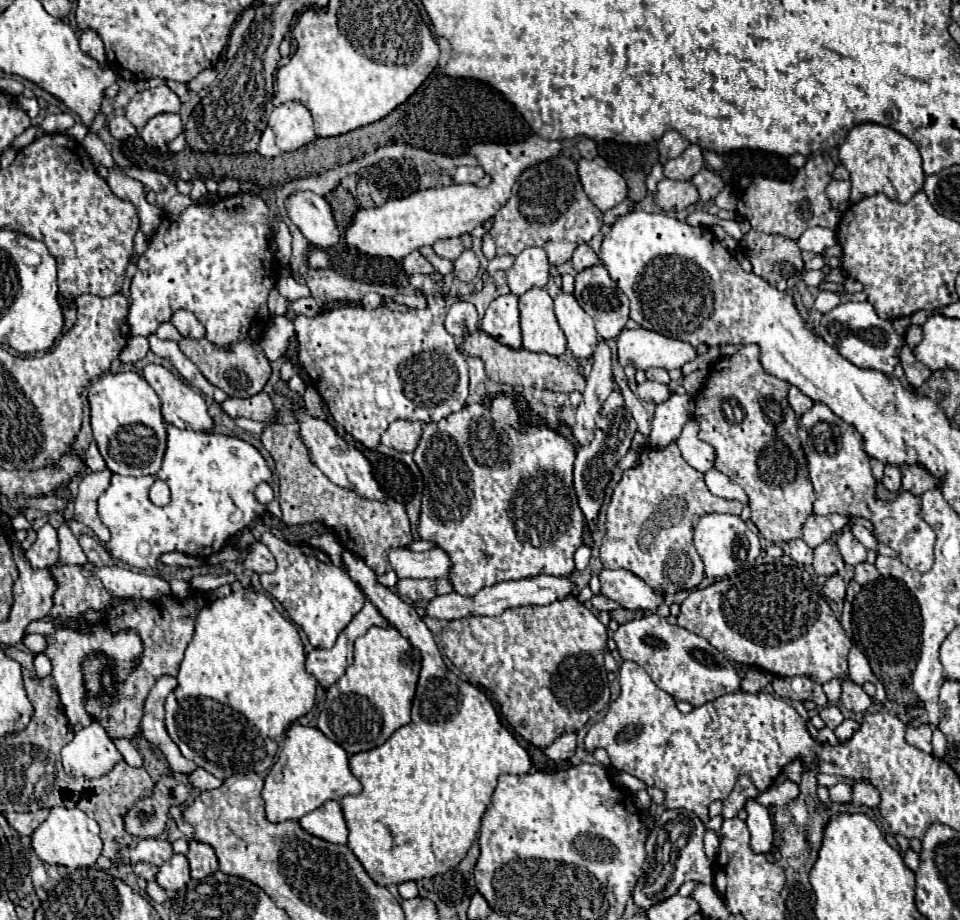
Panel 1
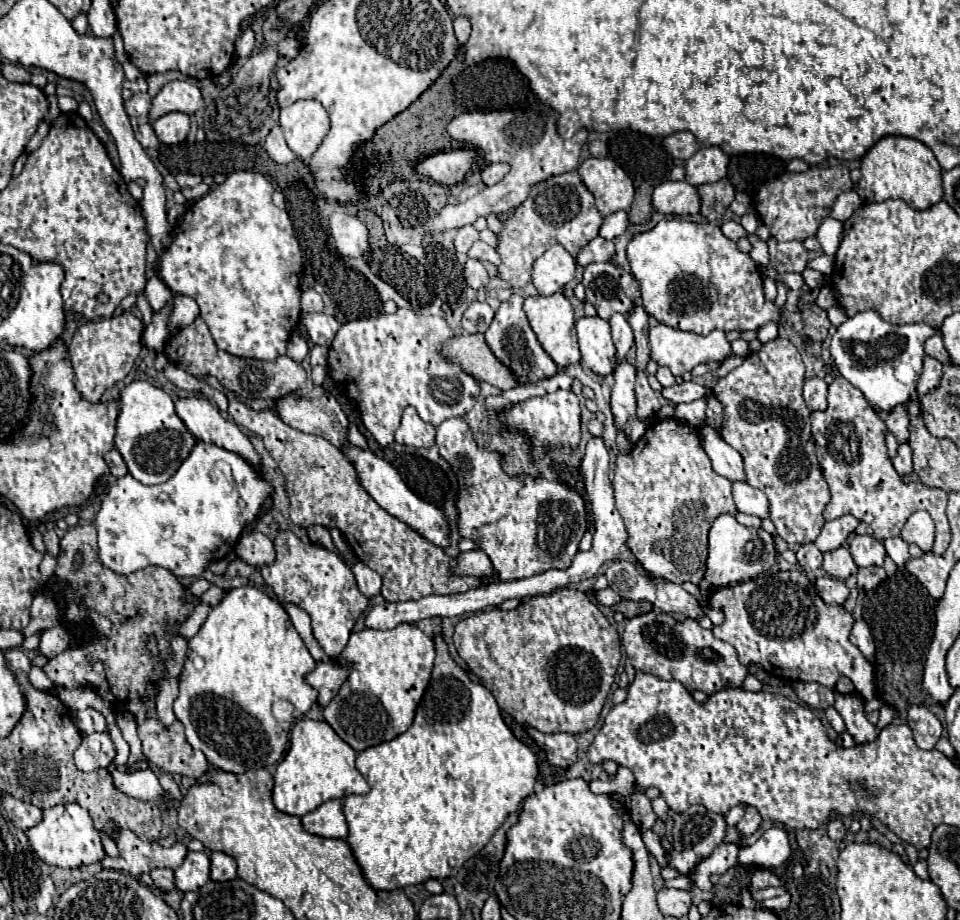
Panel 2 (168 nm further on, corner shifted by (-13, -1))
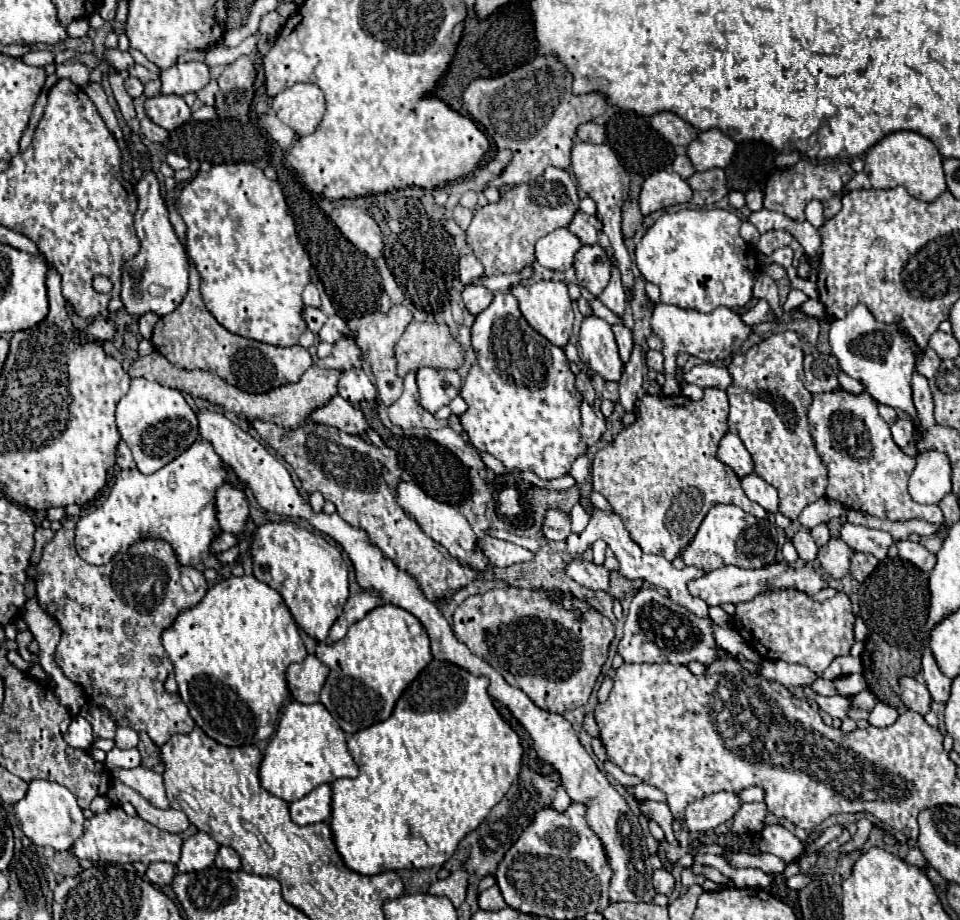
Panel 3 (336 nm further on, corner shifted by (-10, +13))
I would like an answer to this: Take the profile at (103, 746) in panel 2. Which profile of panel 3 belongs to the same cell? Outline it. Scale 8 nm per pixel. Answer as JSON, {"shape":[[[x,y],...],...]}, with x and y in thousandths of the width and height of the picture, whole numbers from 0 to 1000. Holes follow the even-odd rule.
{"shape":[[[78,778],[76,785],[70,791],[70,798],[66,800],[66,804],[74,811],[74,813],[84,813],[84,815],[93,815],[99,800],[95,793],[95,787],[86,780],[86,778]]]}

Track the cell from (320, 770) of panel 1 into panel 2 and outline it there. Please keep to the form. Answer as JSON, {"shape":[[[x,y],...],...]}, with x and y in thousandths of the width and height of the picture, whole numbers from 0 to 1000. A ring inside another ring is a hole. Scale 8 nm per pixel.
{"shape":[[[321,780],[308,783],[308,787],[304,789],[304,798],[302,798],[302,815],[290,828],[288,843],[285,843],[283,867],[288,867],[285,876],[292,883],[304,885],[304,887],[317,887],[342,870],[348,870],[348,867],[358,870],[365,863],[383,863],[383,859],[385,859],[383,850],[379,848],[379,843],[371,835],[371,817],[356,802],[350,802],[350,796],[342,789],[342,785],[321,783]]]}

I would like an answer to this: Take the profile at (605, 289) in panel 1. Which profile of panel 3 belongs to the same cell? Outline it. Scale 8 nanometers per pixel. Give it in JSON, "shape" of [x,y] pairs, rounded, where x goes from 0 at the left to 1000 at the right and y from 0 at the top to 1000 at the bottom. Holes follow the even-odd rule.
{"shape":[[[624,265],[607,267],[599,276],[597,291],[601,298],[601,307],[609,311],[618,322],[624,322],[628,317],[636,300],[636,285]]]}

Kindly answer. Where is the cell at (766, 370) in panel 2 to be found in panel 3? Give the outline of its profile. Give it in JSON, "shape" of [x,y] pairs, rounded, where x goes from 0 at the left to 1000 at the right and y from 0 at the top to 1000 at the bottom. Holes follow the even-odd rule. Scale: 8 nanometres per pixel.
{"shape":[[[814,361],[795,374],[770,383],[759,396],[764,417],[759,428],[759,470],[768,472],[786,502],[786,513],[811,535],[811,557],[830,565],[834,554],[859,539],[861,509],[849,491],[841,461],[841,446],[847,435],[836,415],[836,380],[828,361]]]}

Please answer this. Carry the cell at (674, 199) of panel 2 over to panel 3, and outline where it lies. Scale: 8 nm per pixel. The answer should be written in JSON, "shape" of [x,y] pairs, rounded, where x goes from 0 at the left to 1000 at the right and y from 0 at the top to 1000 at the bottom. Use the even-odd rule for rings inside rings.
{"shape":[[[682,187],[678,189],[670,202],[668,202],[668,211],[666,211],[666,226],[668,233],[680,233],[684,228],[703,224],[703,222],[711,222],[720,217],[720,204],[718,200],[705,191],[705,187]]]}

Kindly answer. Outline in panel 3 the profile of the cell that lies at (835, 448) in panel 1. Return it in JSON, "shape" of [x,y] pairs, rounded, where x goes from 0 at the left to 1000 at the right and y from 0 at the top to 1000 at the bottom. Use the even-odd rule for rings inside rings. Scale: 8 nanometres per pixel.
{"shape":[[[882,424],[859,426],[847,430],[843,443],[843,465],[851,493],[864,511],[861,541],[876,546],[880,552],[897,554],[918,565],[957,563],[968,570],[982,570],[978,550],[955,548],[945,535],[951,498],[945,496],[928,476],[926,461],[916,452],[914,437],[903,428],[886,428]]]}

